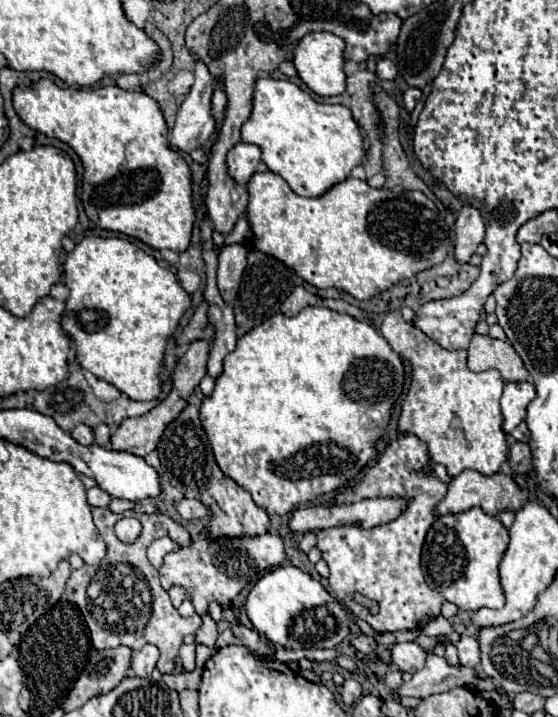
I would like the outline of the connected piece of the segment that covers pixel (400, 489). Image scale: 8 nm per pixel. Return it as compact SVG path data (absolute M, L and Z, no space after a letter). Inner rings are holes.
M399 434L395 440L391 440L385 446L377 464L373 464L371 468L365 470L361 482L347 488L343 494L337 494L333 498L333 504L337 504L337 506L353 504L353 502L361 502L365 498L403 498L403 500L407 500L403 512L395 520L375 526L375 528L335 526L335 528L325 528L325 530L315 532L321 558L327 562L327 566L331 570L329 586L331 586L335 598L343 606L347 606L347 610L351 610L353 616L365 620L379 634L397 632L397 630L423 630L427 622L441 616L441 606L443 606L445 598L441 594L437 594L435 590L431 590L425 582L425 576L421 570L421 548L423 548L427 530L435 522L435 508L443 500L447 488L449 486L445 482L441 482L437 476L431 474L431 458L429 458L427 444L423 440L419 440L415 434ZM353 592L361 592L363 596L371 598L379 606L379 612L373 614L369 608L361 608L361 604L355 604L351 600Z

